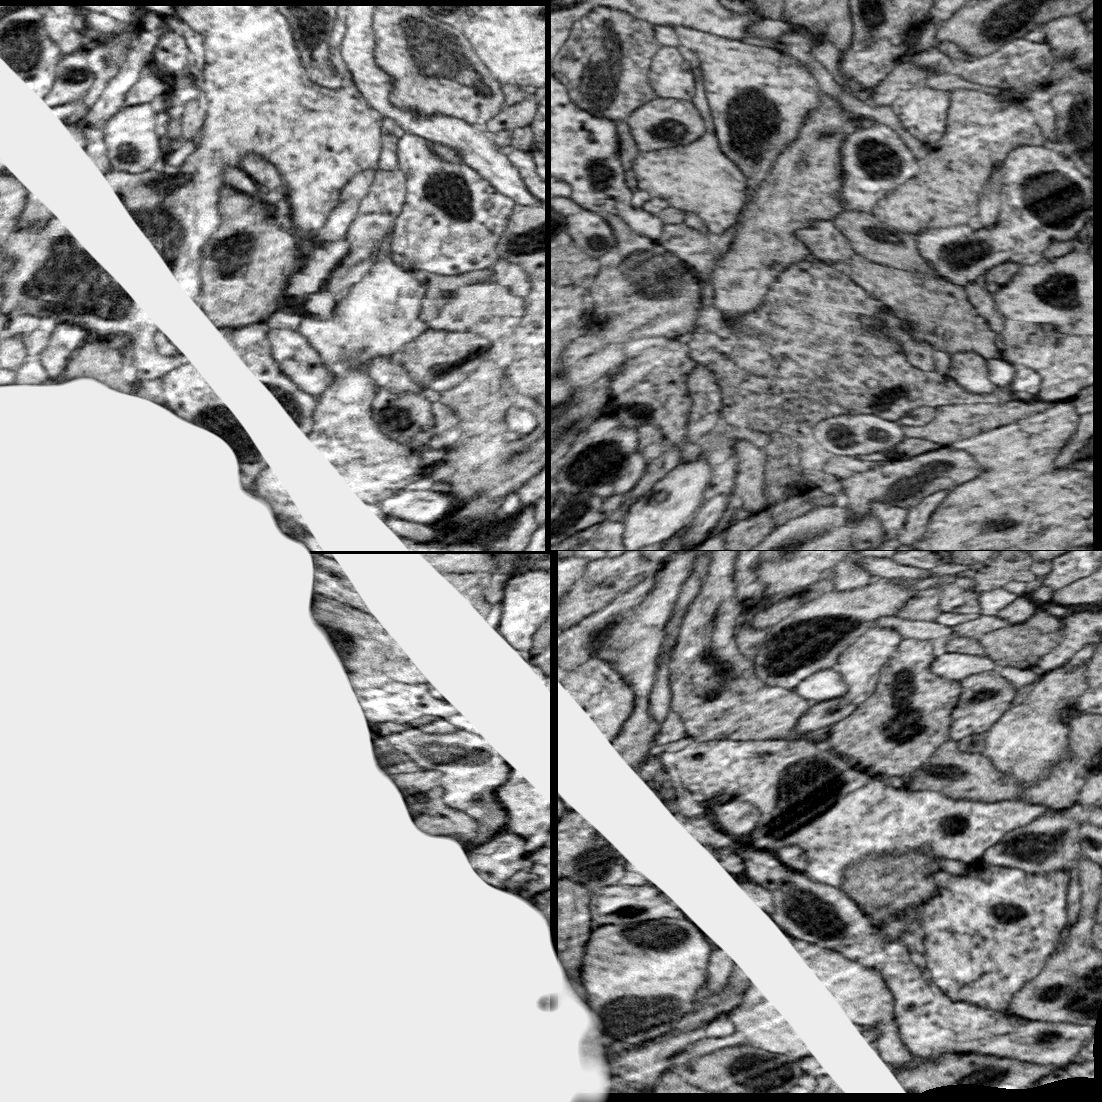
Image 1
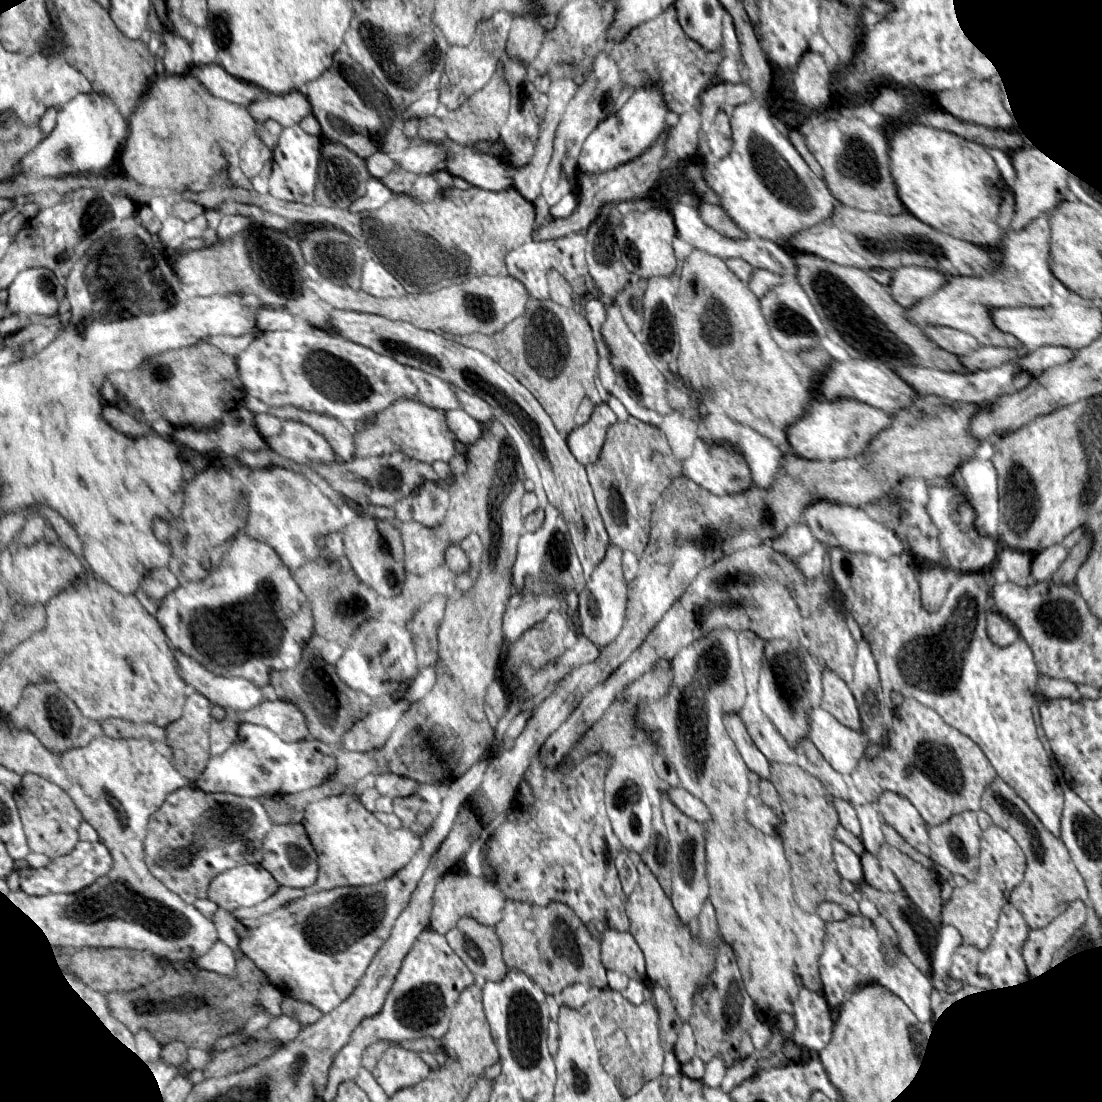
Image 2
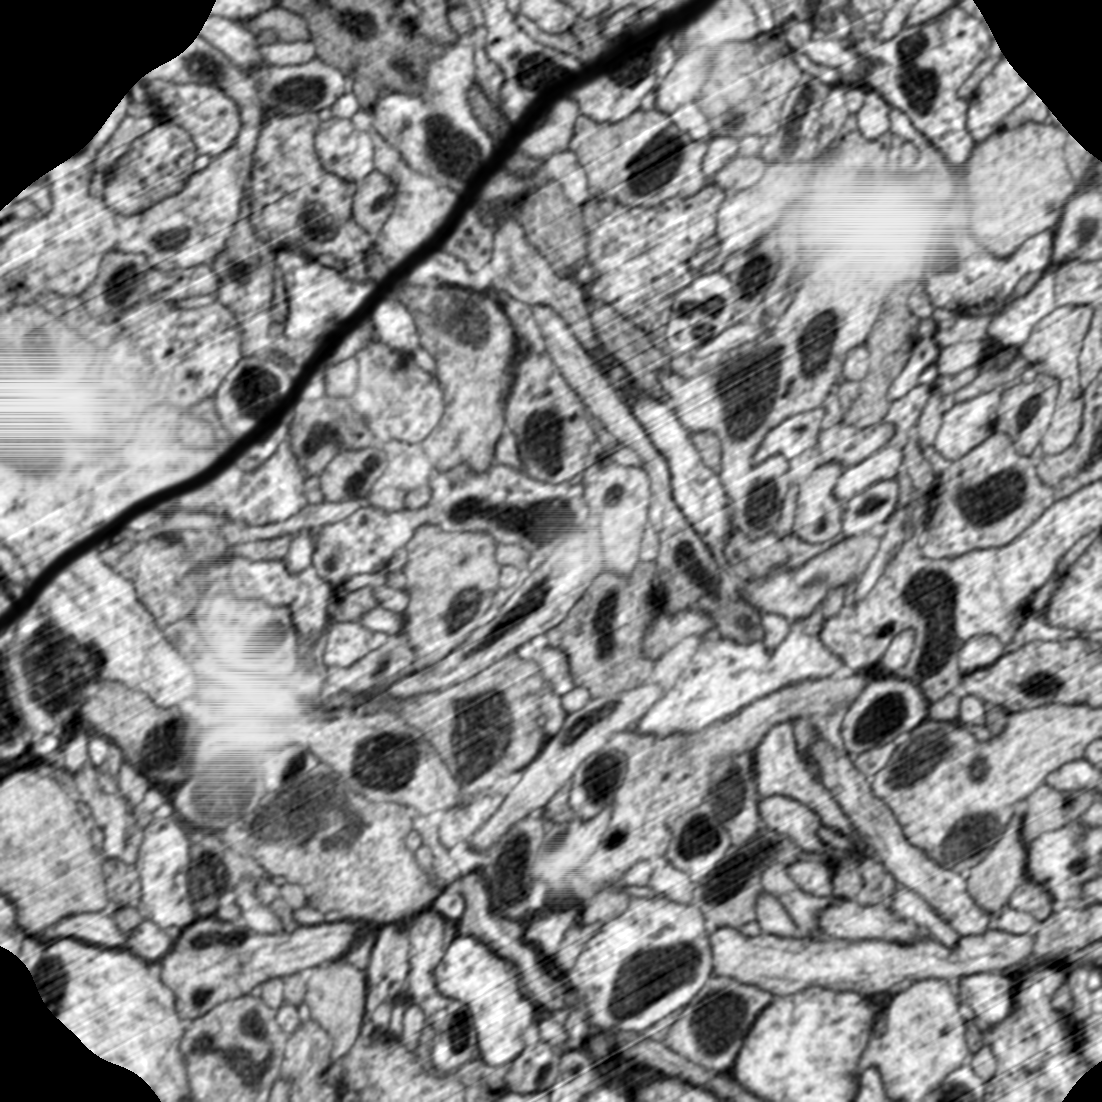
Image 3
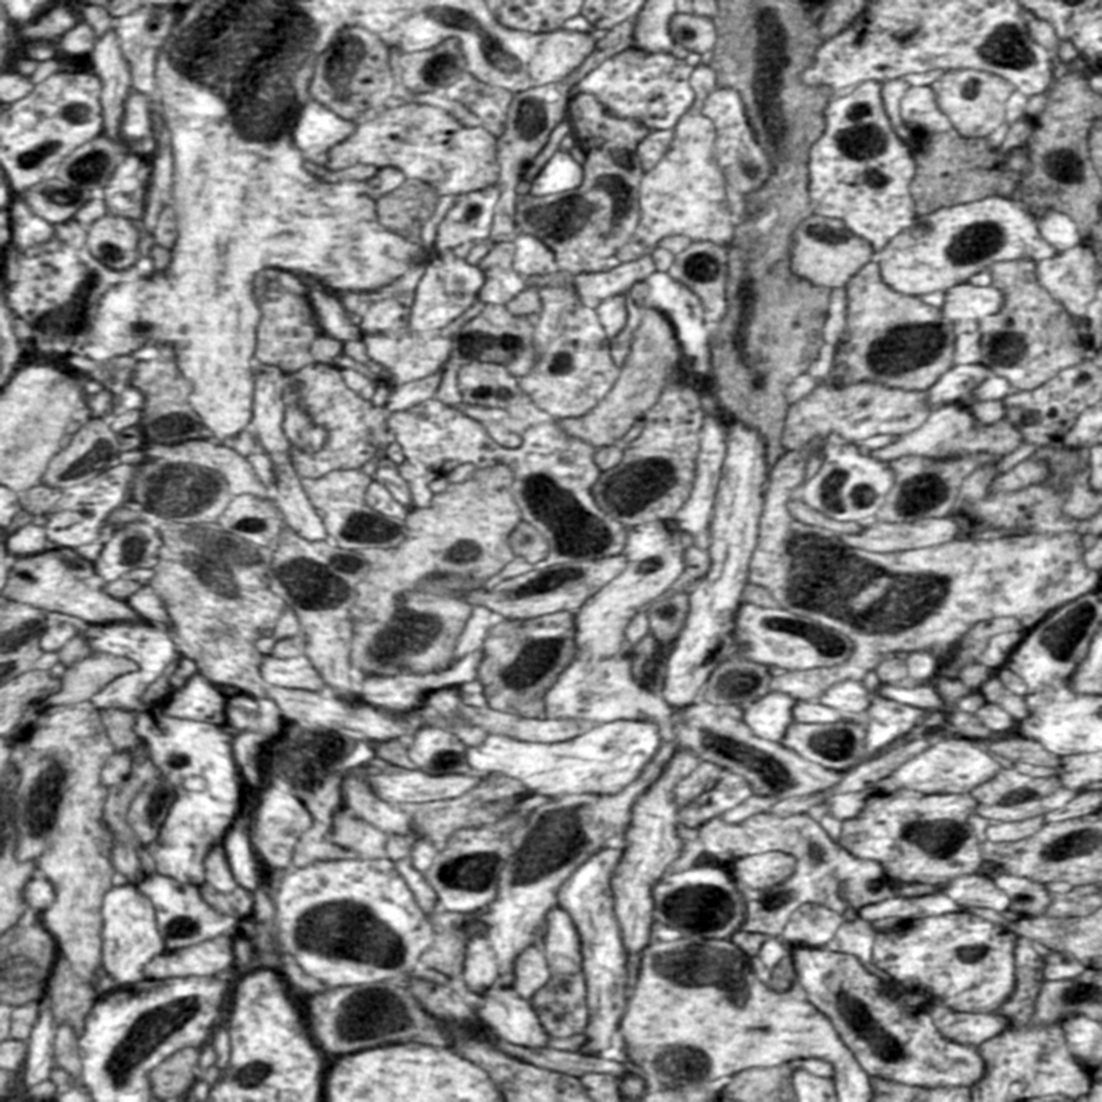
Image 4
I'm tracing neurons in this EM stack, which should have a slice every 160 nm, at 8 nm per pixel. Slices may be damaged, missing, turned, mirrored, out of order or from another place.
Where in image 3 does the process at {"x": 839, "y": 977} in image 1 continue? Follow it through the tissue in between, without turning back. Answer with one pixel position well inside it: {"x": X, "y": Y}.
{"x": 953, "y": 814}

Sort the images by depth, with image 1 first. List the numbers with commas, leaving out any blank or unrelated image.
1, 2, 3, 4

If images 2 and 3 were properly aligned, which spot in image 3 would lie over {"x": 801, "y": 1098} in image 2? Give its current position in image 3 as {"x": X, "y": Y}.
{"x": 962, "y": 107}

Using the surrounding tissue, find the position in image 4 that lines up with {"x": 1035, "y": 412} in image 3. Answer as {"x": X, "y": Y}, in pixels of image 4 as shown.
{"x": 1011, "y": 801}

